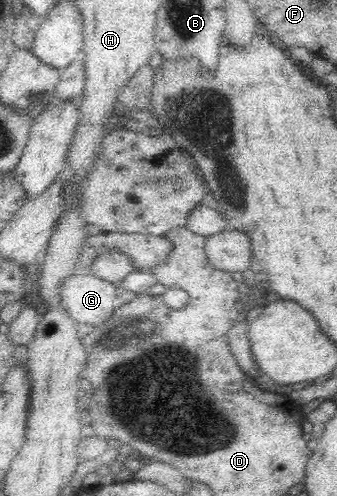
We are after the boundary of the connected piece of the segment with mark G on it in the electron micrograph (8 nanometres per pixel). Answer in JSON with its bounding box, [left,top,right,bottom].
[59,271,120,328]

